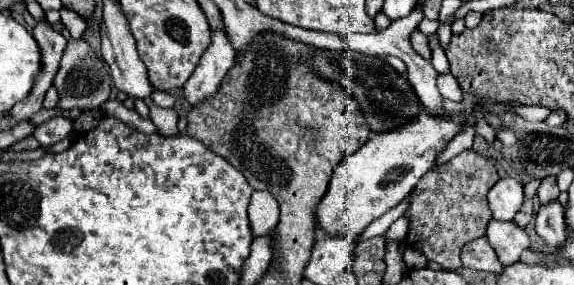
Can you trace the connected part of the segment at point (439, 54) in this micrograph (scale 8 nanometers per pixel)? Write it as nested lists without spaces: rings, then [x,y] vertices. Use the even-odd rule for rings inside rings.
[[[429,36],[429,42],[431,42],[431,48],[433,48],[433,58],[431,58],[431,64],[435,66],[435,70],[439,74],[447,74],[449,72],[449,62],[445,58],[445,52],[439,48],[439,42],[437,42],[437,36]]]

